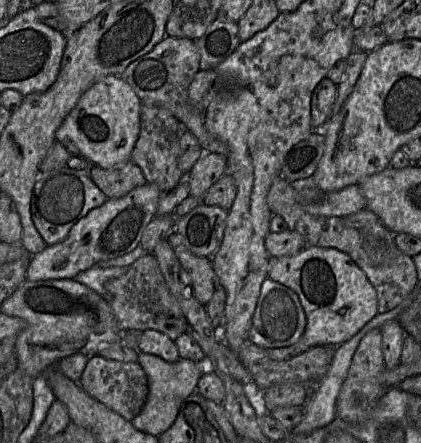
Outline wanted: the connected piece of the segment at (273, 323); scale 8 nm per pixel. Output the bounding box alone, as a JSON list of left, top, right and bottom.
[249,276,306,349]

